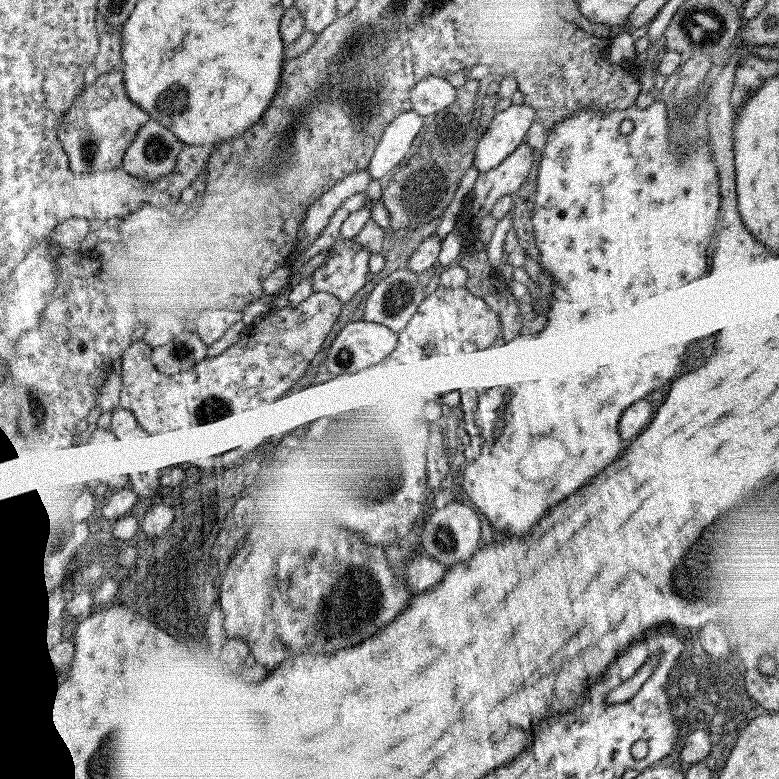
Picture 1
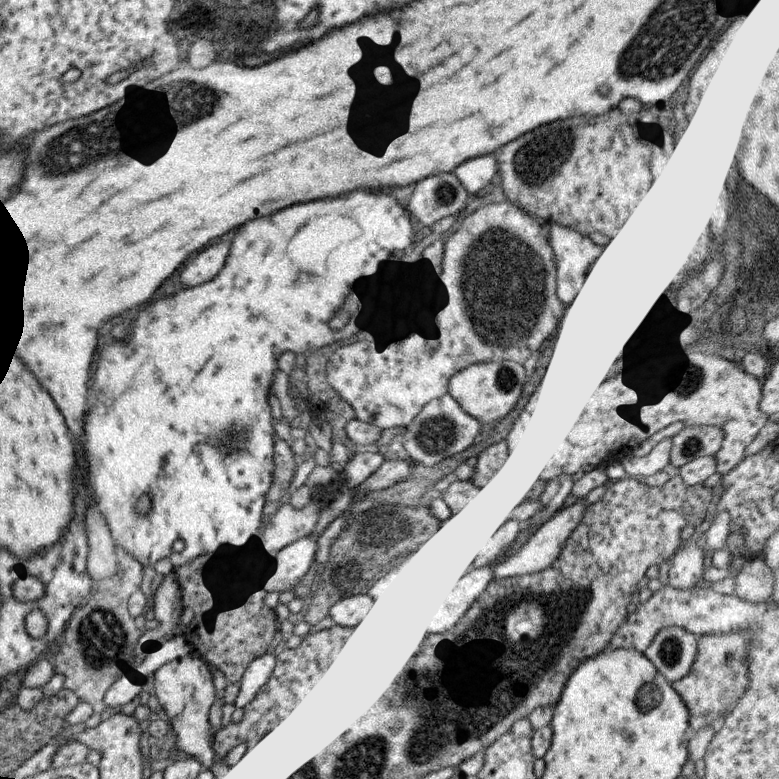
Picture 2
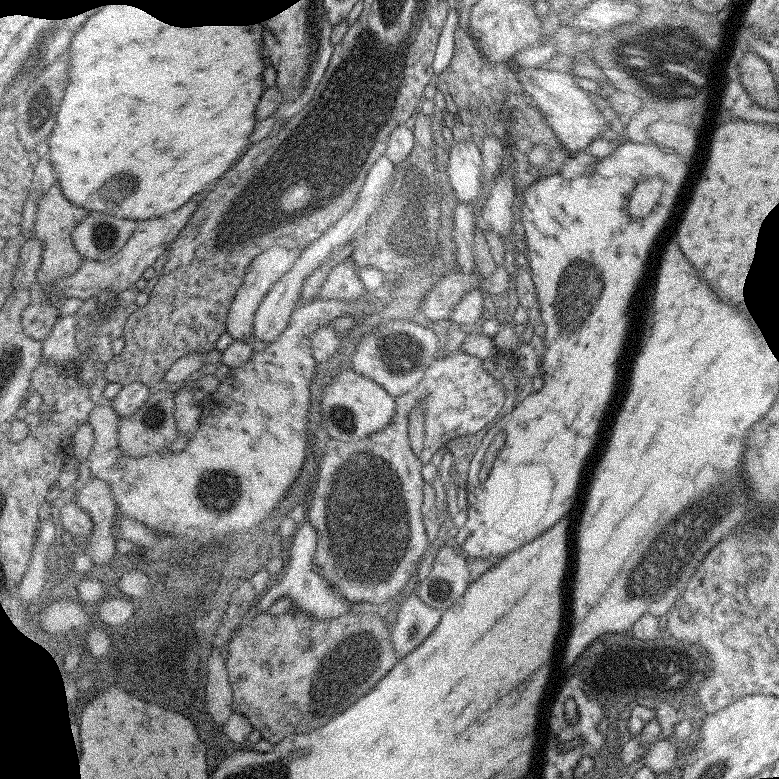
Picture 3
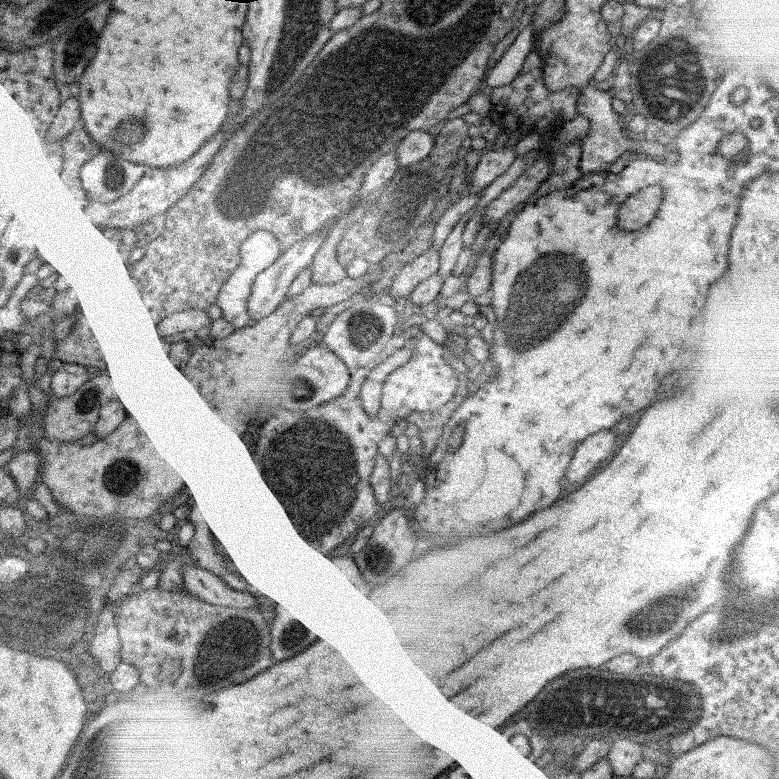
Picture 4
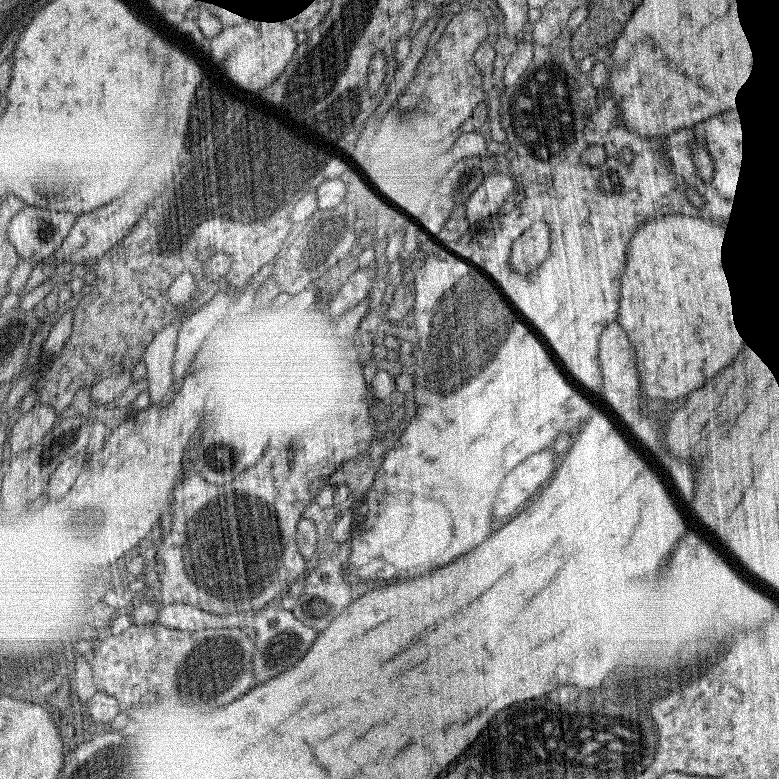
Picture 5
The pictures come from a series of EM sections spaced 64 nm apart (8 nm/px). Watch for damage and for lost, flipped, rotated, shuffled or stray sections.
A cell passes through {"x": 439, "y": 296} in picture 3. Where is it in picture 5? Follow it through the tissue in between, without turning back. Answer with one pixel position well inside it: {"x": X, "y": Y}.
{"x": 360, "y": 286}

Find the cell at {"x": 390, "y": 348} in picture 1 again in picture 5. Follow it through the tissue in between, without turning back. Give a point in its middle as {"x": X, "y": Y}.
{"x": 239, "y": 440}

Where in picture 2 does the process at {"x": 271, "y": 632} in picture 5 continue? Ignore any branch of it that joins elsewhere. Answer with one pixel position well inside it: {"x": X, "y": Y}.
{"x": 475, "y": 172}

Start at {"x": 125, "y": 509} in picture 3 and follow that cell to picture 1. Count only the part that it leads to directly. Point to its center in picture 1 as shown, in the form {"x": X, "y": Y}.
{"x": 227, "y": 394}

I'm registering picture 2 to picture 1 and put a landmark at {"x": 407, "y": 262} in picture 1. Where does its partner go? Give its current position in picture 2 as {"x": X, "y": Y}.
{"x": 422, "y": 464}

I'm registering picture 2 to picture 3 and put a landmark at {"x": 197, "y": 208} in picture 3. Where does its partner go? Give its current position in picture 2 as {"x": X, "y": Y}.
{"x": 600, "y": 647}

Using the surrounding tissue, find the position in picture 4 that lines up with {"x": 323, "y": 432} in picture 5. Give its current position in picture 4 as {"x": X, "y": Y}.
{"x": 399, "y": 379}

